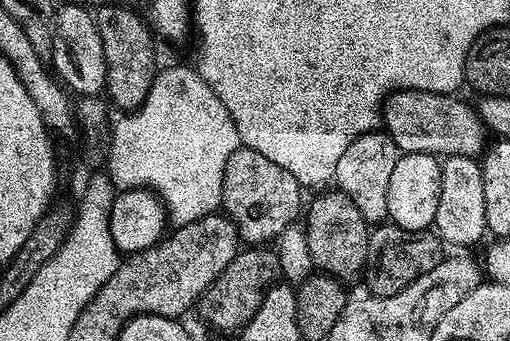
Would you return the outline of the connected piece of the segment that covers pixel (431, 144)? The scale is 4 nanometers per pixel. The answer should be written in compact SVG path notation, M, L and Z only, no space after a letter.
M394 91L383 103L382 126L403 153L429 153L436 157L482 156L488 132L476 108L455 98L459 97L432 91Z

